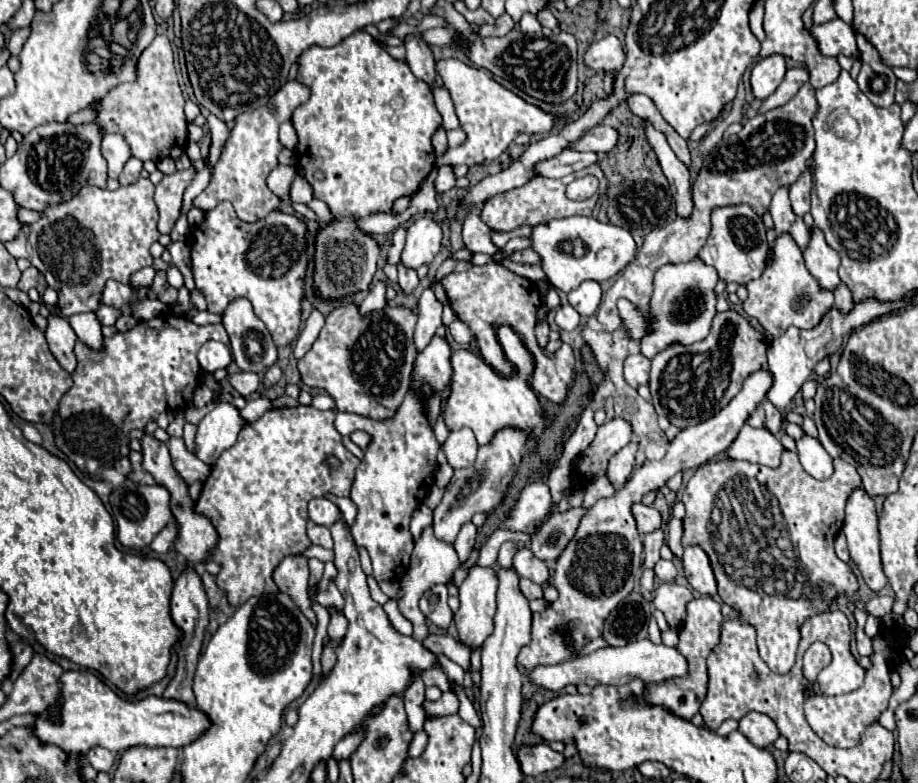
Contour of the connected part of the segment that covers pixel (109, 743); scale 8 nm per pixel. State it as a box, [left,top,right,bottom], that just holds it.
[32,670,208,752]

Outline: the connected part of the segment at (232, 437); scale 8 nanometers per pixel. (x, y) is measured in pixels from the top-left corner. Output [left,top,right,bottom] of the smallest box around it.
[196,402,246,466]

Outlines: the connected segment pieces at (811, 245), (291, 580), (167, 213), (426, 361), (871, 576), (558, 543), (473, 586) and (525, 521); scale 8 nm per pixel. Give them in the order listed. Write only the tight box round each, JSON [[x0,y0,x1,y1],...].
[[804,226,840,290],[274,556,318,626],[154,166,196,234],[410,336,452,426],[842,488,888,592],[530,506,588,564],[454,566,498,650],[508,482,552,532]]

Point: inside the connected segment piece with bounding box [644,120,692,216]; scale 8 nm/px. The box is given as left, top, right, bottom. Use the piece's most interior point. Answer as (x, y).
(674, 169)

